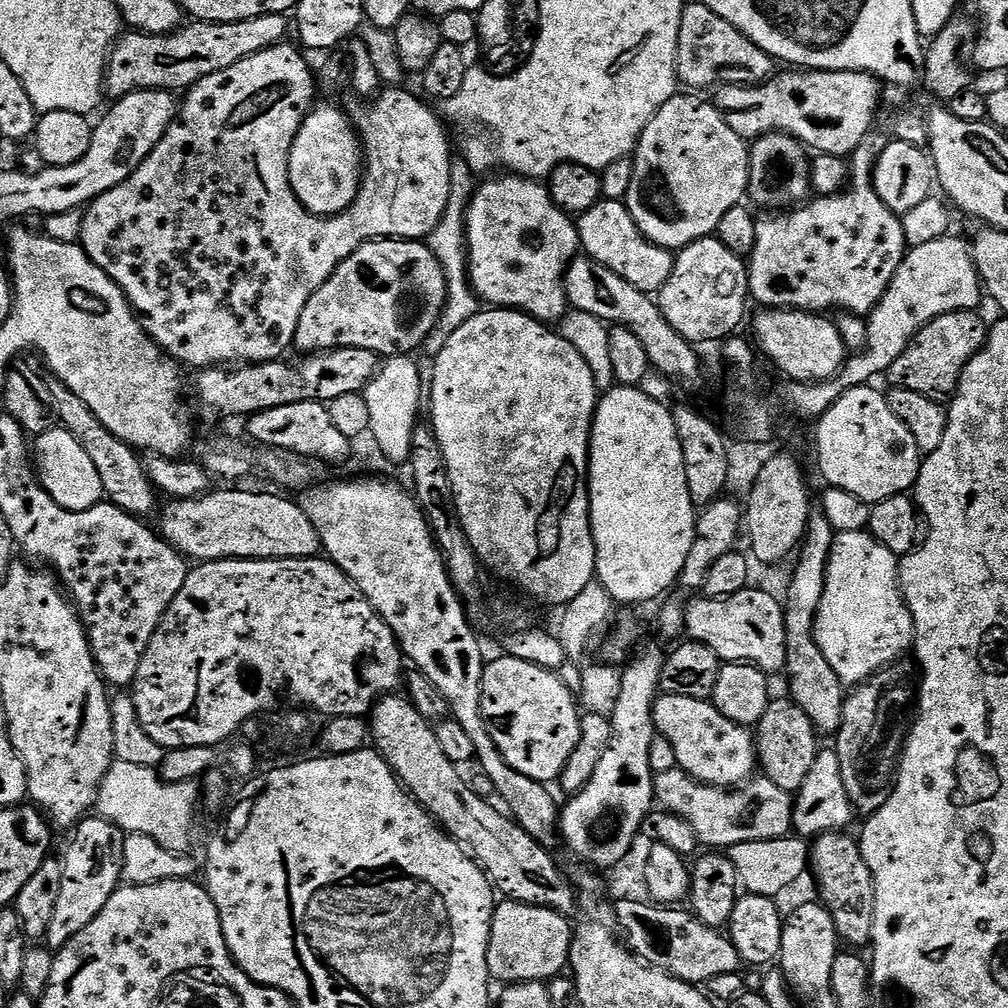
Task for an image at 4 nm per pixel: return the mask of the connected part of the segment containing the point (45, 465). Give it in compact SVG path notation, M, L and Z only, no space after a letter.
M57 426L40 435L34 442L34 462L41 484L52 498L64 509L81 512L92 509L105 497L102 490L102 478L87 456L86 450L79 446L72 434L62 426Z

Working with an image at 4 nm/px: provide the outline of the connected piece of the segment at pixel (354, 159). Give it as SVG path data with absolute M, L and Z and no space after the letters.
M322 104L313 107L298 130L288 154L286 180L306 210L315 216L337 216L350 207L360 189L362 144L346 112L332 104Z

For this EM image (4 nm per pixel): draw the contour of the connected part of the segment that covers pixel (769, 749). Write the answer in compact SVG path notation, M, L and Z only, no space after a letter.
M791 698L769 699L766 714L762 714L762 718L754 725L754 739L758 768L762 775L777 786L782 786L782 790L793 794L799 792L814 766L818 751L818 733L810 718L806 718L806 710L802 710L802 706L798 706Z

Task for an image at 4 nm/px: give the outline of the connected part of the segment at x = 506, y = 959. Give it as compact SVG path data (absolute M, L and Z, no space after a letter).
M501 899L496 905L486 950L489 977L507 986L535 980L547 982L561 975L569 967L572 955L574 928L568 923L569 917L552 908Z

